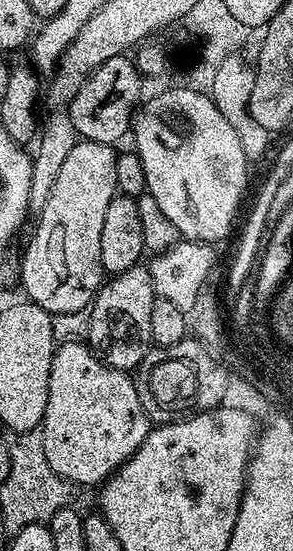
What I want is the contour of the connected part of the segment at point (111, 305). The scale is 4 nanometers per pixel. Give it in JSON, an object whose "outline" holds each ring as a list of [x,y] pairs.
{"outline":[[[145,265],[132,267],[102,282],[87,311],[89,350],[108,367],[128,372],[140,367],[145,354],[154,346],[151,337],[151,305],[154,298],[149,269]]]}

